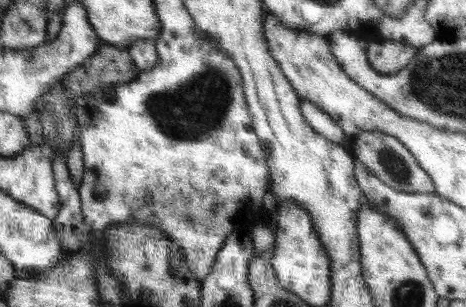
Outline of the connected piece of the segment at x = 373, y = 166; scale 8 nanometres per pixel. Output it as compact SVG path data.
M364 131L352 138L352 156L368 167L368 171L388 187L404 193L432 193L435 191L432 178L420 167L416 158L406 149L403 142L392 135L379 131Z

